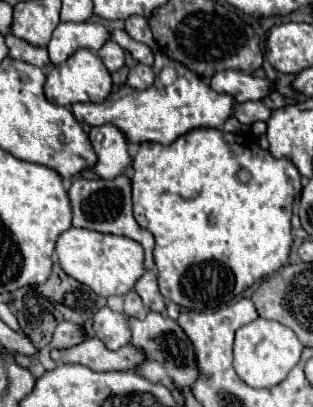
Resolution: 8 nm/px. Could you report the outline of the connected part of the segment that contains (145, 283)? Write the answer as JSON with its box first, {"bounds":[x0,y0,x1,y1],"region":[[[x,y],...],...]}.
{"bounds":[134,271,166,313],"region":[[[146,271],[146,273],[138,279],[138,283],[134,285],[134,291],[142,297],[146,309],[156,311],[156,313],[164,313],[164,311],[166,311],[166,303],[164,303],[164,297],[162,297],[160,291],[158,291],[154,271]]]}

